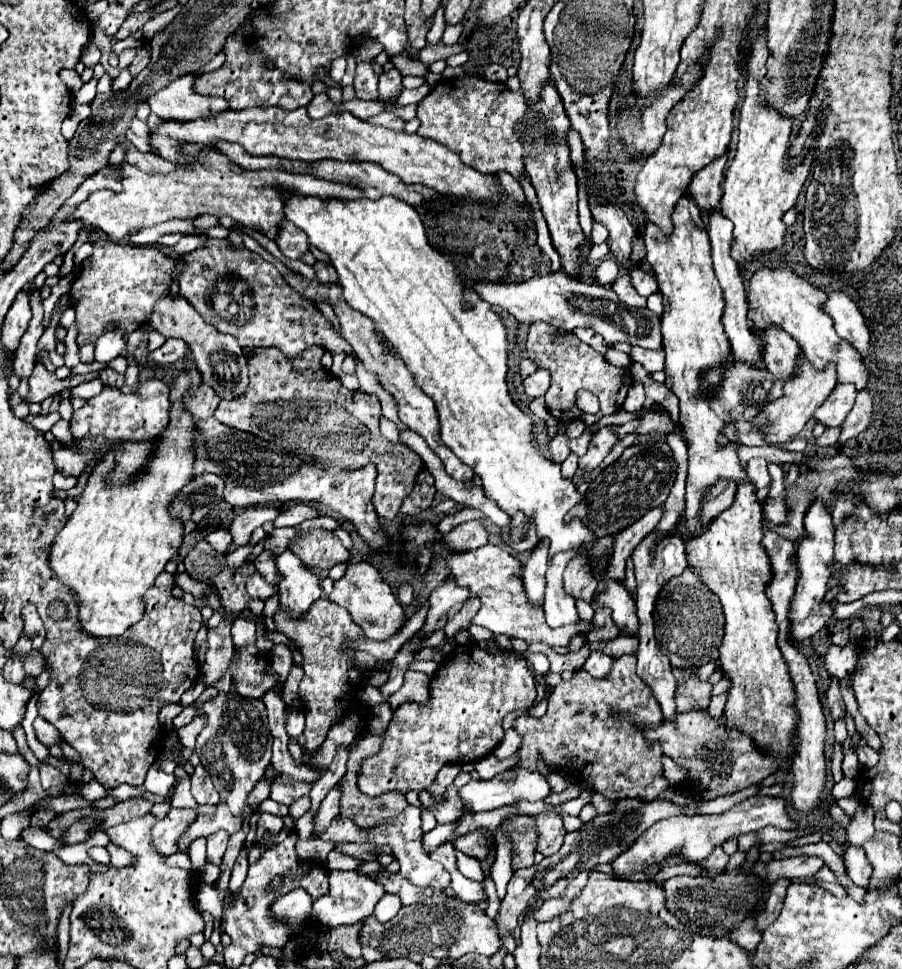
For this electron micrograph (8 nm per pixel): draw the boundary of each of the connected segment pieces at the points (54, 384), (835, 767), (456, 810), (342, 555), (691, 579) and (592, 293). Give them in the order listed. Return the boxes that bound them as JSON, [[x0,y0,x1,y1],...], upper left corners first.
[[24,365,98,403],[830,743,842,781],[420,787,464,823],[288,529,350,569],[654,569,724,667],[472,271,662,349]]

